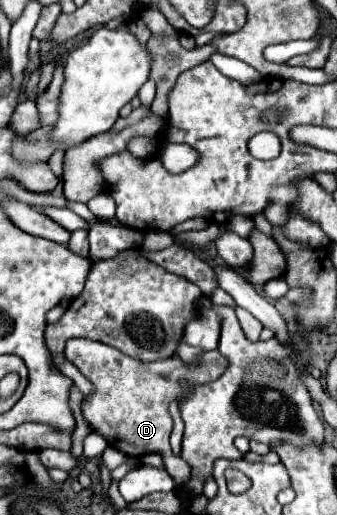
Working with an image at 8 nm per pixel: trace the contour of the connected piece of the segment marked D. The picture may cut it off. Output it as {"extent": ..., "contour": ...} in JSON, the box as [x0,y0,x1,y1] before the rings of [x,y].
{"extent":[65,339,229,485],"contour":[[[69,339],[65,345],[67,361],[71,361],[95,385],[93,395],[83,403],[83,417],[87,419],[87,423],[97,433],[101,433],[111,447],[119,449],[121,453],[125,453],[129,457],[141,457],[145,453],[161,453],[165,467],[167,467],[169,475],[177,481],[177,485],[185,485],[189,481],[191,467],[187,467],[187,463],[183,463],[179,457],[171,455],[169,433],[171,433],[173,421],[169,417],[167,405],[173,399],[179,399],[183,393],[191,391],[195,387],[195,383],[205,383],[205,355],[207,355],[207,383],[209,383],[209,381],[221,377],[225,373],[225,369],[229,367],[229,359],[223,357],[219,351],[207,351],[207,353],[203,353],[201,363],[197,367],[185,367],[185,363],[177,355],[173,355],[169,359],[153,361],[153,363],[143,363],[139,359],[133,359],[133,357],[119,353],[115,347],[109,347],[109,345],[103,345],[99,341],[91,341],[91,339]]]}

